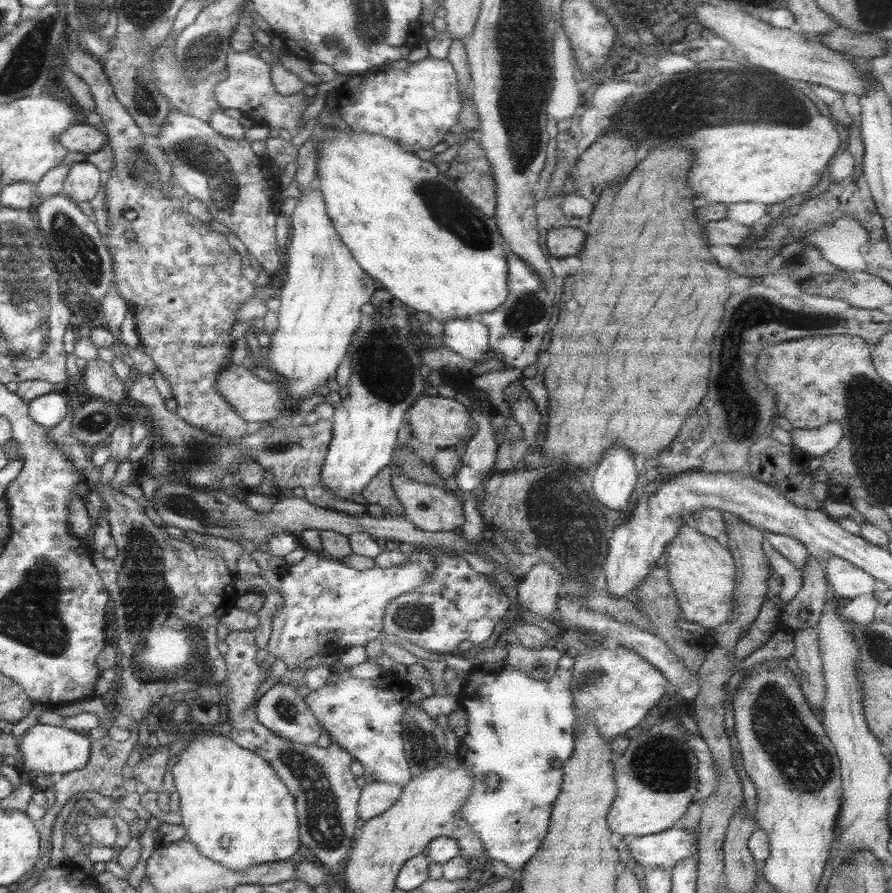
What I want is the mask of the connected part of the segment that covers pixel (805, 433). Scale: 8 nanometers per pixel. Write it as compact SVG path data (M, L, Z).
M829 422L815 429L796 429L791 428L792 444L803 450L808 457L817 457L826 454L832 450L842 434L844 429L837 422Z

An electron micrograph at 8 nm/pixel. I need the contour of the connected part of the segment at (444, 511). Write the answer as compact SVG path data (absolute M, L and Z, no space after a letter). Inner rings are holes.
M391 459L388 468L391 472L393 489L404 509L404 518L408 522L411 522L420 530L433 533L450 532L455 528L464 526L464 504L454 494L450 493L445 485L420 484L419 482L410 481L402 473L400 465L394 459Z

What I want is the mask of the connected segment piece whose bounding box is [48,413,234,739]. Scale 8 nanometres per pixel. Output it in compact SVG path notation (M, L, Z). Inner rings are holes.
M71 413L68 414L60 423L58 423L56 426L52 427L51 429L48 429L48 435L54 439L54 443L56 443L56 447L60 447L62 451L64 451L64 455L66 457L70 457L72 461L74 461L74 465L76 465L76 469L78 469L78 473L82 475L82 480L86 482L91 490L93 488L96 488L98 494L102 495L102 500L106 503L108 515L106 518L108 518L108 522L110 525L110 533L112 533L112 540L113 543L117 545L118 547L118 556L116 558L112 559L112 562L114 562L114 568L100 568L100 570L97 570L103 580L103 585L105 586L107 592L110 592L110 598L112 598L111 602L114 602L114 608L116 608L115 613L115 627L118 628L117 631L117 652L118 652L118 664L116 665L118 675L116 678L116 684L114 685L114 688L112 688L112 694L109 695L109 703L107 704L109 707L109 712L111 712L111 716L114 718L117 715L126 715L131 716L136 720L137 725L130 726L130 736L133 739L137 738L138 735L138 721L139 720L149 720L153 717L153 714L155 712L155 704L164 697L164 695L172 697L176 692L190 692L191 690L198 690L198 688L202 686L208 686L208 687L218 687L220 684L224 682L224 679L226 679L226 662L224 660L224 657L222 654L220 654L220 651L218 651L218 647L216 647L216 644L218 644L218 636L216 635L216 626L220 623L220 618L226 614L226 612L218 612L218 608L224 604L224 600L226 600L226 596L228 596L229 589L232 589L232 586L234 585L233 582L233 572L228 569L228 566L226 566L226 563L222 557L217 554L216 551L213 551L210 548L195 546L193 544L188 544L188 542L183 542L180 539L175 539L171 535L168 535L166 533L165 529L162 527L156 526L154 522L146 515L146 512L144 511L144 504L138 503L136 499L132 499L132 497L122 493L122 491L116 491L110 486L110 482L104 482L102 479L102 472L101 468L98 468L98 466L94 466L92 462L90 461L90 451L87 450L83 446L83 444L76 440L74 438L74 435L72 435L72 431L70 431L70 420L72 419ZM148 634L162 634L160 638L164 638L168 644L176 638L176 642L182 642L182 664L178 664L178 666L174 666L174 668L170 668L170 673L168 674L164 669L161 668L161 670L146 670L146 664L144 666L140 666L140 656L144 654L144 652L154 652L154 650L150 650L150 646L148 646L148 640L147 636Z

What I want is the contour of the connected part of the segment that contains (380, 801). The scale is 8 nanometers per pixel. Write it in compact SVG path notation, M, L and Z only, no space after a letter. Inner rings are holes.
M376 781L366 784L361 789L360 800L358 802L357 816L359 819L366 822L383 814L396 802L396 799L402 793L402 788Z

